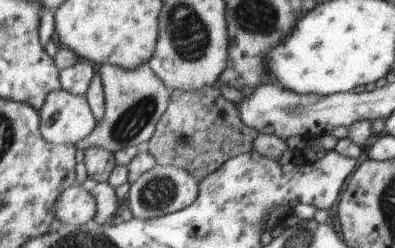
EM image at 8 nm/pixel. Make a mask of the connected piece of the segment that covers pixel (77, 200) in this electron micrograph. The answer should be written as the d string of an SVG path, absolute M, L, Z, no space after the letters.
M72 185L59 196L55 204L56 219L69 226L84 225L94 220L99 211L96 200L82 185Z

